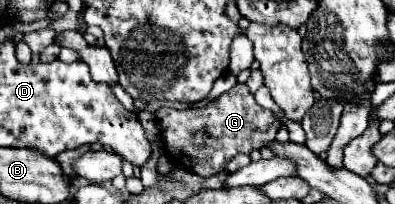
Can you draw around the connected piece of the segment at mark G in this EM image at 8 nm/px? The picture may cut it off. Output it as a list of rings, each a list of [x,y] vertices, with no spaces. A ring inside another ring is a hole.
[[[237,83],[231,91],[223,93],[219,99],[215,99],[199,109],[189,109],[189,111],[157,109],[155,123],[159,125],[167,155],[173,157],[177,165],[187,167],[201,177],[211,177],[211,175],[223,171],[227,161],[231,157],[235,157],[237,153],[250,154],[253,149],[269,145],[281,127],[281,123],[275,119],[275,115],[269,109],[263,109],[253,99],[247,85],[243,85],[243,83]],[[195,131],[207,131],[211,135],[211,139],[203,151],[195,149],[191,145]]]

